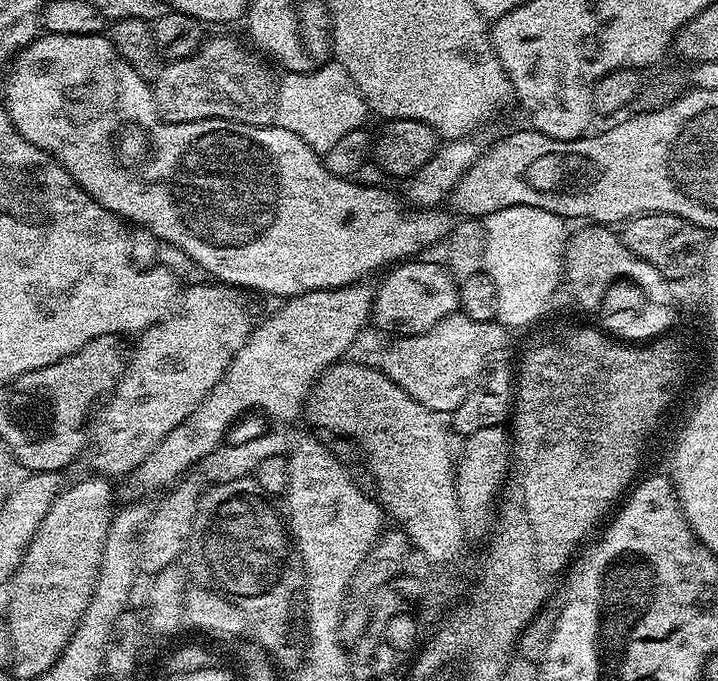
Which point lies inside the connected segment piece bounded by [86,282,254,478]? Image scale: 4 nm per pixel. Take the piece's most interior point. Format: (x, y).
(178, 361)

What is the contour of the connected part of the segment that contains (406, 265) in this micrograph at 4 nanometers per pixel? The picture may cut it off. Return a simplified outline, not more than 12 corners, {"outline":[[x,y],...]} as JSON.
{"outline":[[400,262],[375,289],[372,320],[417,336],[460,306],[443,263]]}

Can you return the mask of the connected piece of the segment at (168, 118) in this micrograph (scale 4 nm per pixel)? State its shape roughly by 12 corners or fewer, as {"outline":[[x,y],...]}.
{"outline":[[228,36],[167,61],[166,124],[273,127],[278,80]]}

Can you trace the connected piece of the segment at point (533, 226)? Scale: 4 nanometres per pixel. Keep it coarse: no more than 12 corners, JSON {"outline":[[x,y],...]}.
{"outline":[[512,206],[483,223],[483,271],[510,330],[562,282],[563,217]]}

